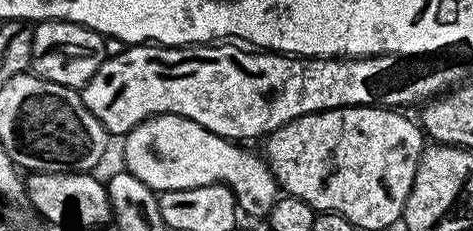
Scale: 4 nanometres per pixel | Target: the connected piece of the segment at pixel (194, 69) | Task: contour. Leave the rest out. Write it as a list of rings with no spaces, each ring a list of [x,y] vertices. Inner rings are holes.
[[[128,45],[117,56],[107,56],[94,77],[90,77],[90,81],[84,84],[84,108],[112,137],[127,135],[141,121],[154,115],[181,115],[224,139],[259,140],[303,115],[339,107],[367,107],[375,104],[375,83],[391,69],[393,63],[388,57],[293,57],[263,49],[224,46],[228,45]]]

